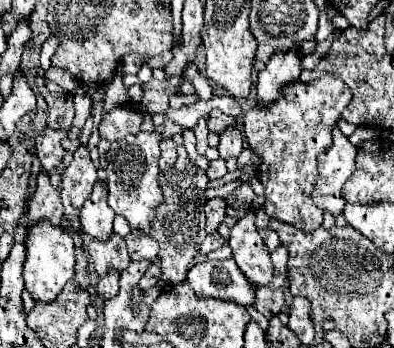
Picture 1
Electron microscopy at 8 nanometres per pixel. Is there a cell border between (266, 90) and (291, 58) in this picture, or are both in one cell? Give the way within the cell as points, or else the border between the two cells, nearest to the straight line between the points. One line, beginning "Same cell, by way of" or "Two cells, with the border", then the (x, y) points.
Same cell, by way of (280, 76)

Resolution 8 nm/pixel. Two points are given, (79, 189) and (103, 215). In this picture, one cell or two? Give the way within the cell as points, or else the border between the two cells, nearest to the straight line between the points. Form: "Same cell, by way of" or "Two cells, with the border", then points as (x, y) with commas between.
Two cells, with the border (80, 229), (79, 213), (81, 207), (98, 181)

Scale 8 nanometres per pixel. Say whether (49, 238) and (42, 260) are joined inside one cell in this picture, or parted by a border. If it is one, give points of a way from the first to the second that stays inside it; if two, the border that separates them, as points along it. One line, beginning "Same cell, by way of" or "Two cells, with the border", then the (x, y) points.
Same cell, by way of (45, 249)

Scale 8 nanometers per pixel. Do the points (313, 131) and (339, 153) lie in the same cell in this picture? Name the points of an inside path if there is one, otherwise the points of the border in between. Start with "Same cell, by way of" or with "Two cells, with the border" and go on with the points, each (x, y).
Two cells, with the border (324, 212), (315, 205), (315, 202), (312, 200), (312, 193), (314, 193), (319, 176), (318, 156), (326, 153), (331, 148), (332, 132), (336, 126)

